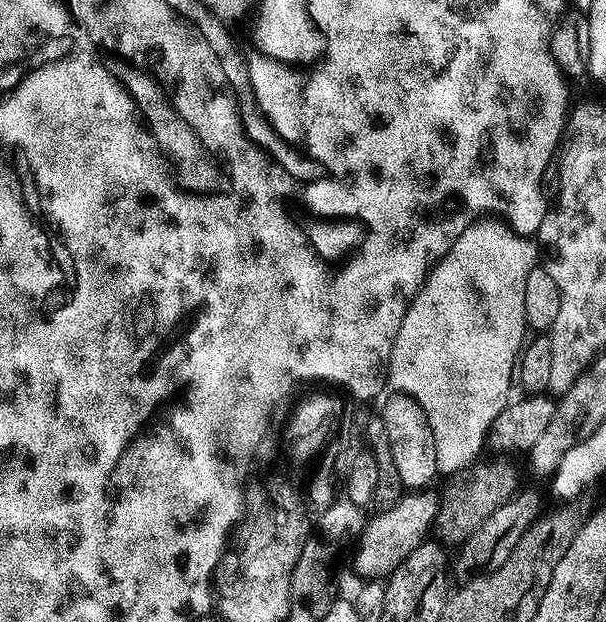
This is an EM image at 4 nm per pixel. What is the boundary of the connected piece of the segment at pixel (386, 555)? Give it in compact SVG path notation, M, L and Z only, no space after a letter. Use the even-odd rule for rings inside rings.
M421 489L416 493L402 494L401 499L391 509L378 510L377 516L364 524L356 540L357 552L353 555L353 567L365 581L381 581L393 574L396 567L411 554L420 543L426 542L430 534L433 519L437 516L439 502L432 490ZM361 539L361 540L360 540Z

